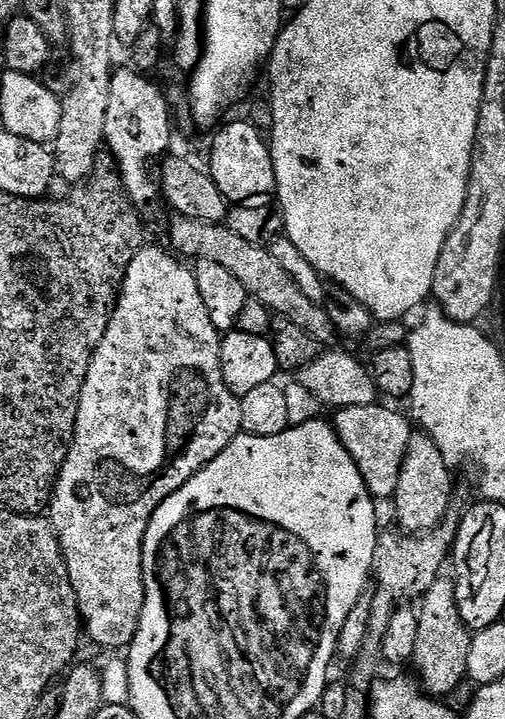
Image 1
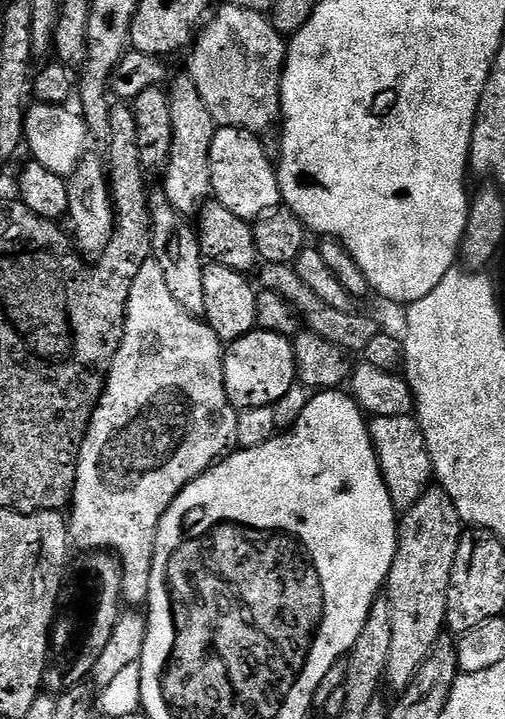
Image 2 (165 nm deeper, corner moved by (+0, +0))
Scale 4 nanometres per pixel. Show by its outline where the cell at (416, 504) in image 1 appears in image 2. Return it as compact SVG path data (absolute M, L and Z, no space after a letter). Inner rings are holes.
M432 486L421 493L412 508L403 513L398 524L396 537L396 553L392 569L386 581L386 603L390 620L390 648L384 666L384 680L395 690L402 690L412 680L414 674L423 666L440 637L440 631L446 628L448 610L448 579L452 573L452 563L458 550L458 542L462 535L462 521L456 507L452 504L444 489Z

